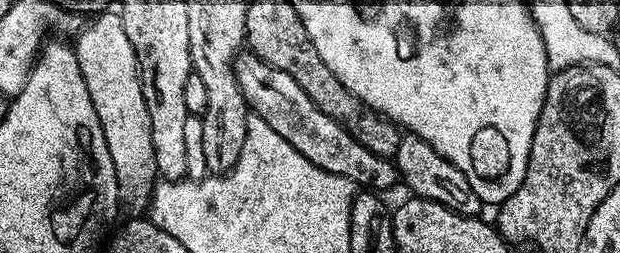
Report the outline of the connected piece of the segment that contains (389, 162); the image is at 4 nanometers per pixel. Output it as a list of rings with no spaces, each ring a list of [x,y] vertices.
[[[243,50],[235,57],[235,77],[248,109],[254,115],[265,118],[265,122],[269,122],[269,126],[273,126],[273,130],[277,130],[277,134],[281,134],[281,138],[285,138],[285,142],[293,146],[293,150],[309,158],[313,166],[329,174],[341,174],[354,180],[356,185],[366,186],[371,190],[391,188],[395,180],[397,184],[394,159],[378,156],[373,154],[373,150],[361,146],[361,142],[357,142],[357,138],[349,134],[349,130],[333,122],[333,118],[329,118],[325,110],[318,108],[313,98],[309,98],[309,94],[305,94],[305,90],[297,86],[295,79],[285,74],[285,70],[277,70],[269,66],[269,62],[257,58],[255,52]]]

